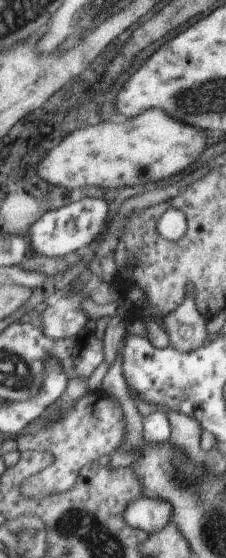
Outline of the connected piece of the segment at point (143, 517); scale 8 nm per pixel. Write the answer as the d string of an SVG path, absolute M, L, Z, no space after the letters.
M150 497L136 499L123 512L124 520L130 526L142 529L148 534L160 532L170 522L172 515L170 502Z

